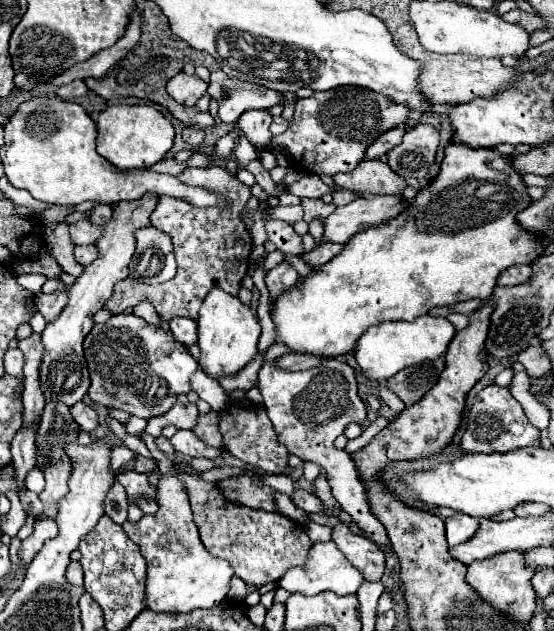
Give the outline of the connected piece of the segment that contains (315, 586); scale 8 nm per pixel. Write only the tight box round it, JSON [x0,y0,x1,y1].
[278,540,364,596]

